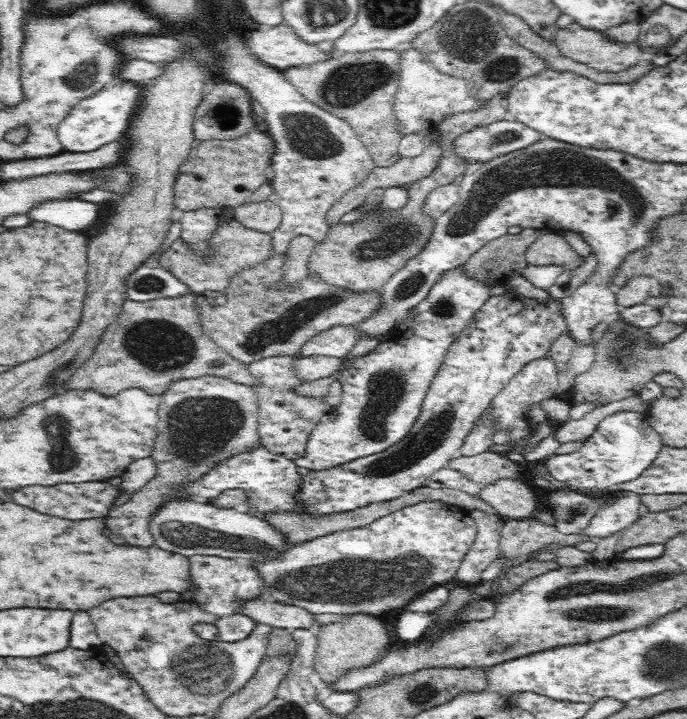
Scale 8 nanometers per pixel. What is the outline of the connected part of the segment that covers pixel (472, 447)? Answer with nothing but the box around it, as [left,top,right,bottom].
[461,356,558,455]

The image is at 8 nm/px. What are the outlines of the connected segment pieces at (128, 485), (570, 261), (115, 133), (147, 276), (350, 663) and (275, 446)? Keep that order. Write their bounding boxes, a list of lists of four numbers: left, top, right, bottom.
[[111,456,158,505],[525,232,584,271],[58,81,137,153],[126,265,191,302],[314,614,392,682],[248,356,329,461]]

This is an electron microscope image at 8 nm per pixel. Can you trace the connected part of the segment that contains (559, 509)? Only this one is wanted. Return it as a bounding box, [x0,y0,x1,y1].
[544,411,664,534]

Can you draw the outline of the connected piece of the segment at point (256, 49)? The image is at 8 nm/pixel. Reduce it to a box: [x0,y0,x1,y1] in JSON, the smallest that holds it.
[245,24,330,71]

